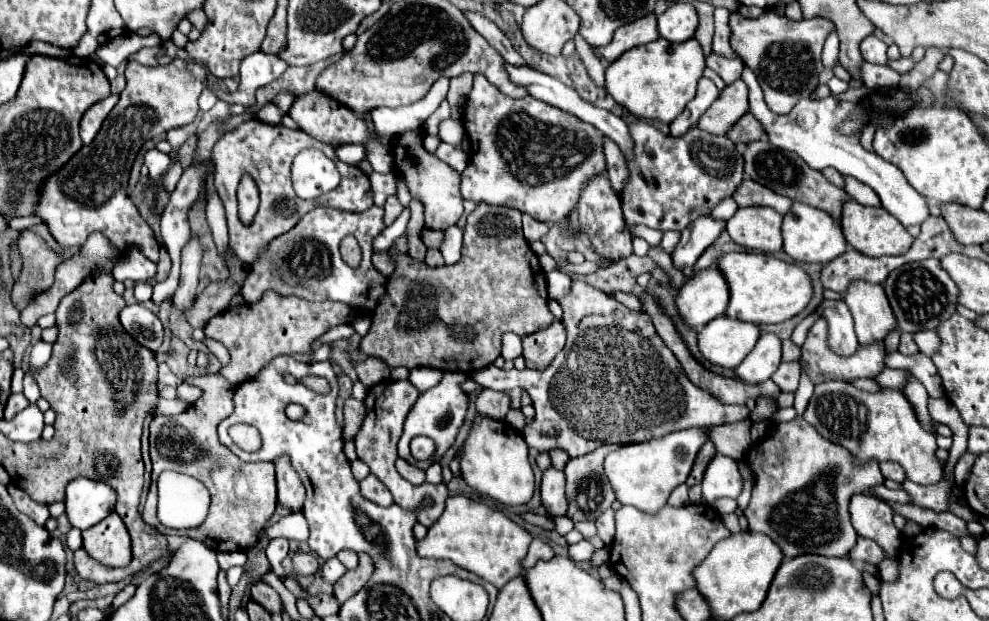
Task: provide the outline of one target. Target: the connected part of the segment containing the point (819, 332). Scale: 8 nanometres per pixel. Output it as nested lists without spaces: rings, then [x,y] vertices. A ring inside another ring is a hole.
[[[818,318],[814,326],[808,332],[806,342],[802,344],[802,358],[808,362],[806,370],[812,378],[812,382],[824,382],[824,380],[850,380],[850,378],[872,378],[878,372],[884,370],[884,342],[872,342],[872,346],[858,346],[856,354],[844,358],[836,354],[828,346],[828,324],[824,318]]]

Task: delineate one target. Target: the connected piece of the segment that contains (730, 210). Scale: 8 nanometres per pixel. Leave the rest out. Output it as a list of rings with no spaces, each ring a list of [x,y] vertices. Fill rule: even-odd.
[[[728,198],[728,200],[722,200],[722,202],[710,212],[710,216],[712,216],[714,220],[728,220],[736,210],[738,210],[736,202],[734,202],[732,198]]]

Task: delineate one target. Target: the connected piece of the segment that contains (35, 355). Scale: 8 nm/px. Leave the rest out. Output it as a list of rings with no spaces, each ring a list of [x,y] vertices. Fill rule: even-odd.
[[[40,340],[32,346],[32,352],[30,352],[30,368],[40,368],[44,364],[48,364],[48,358],[52,356],[52,342],[46,342],[46,340]]]

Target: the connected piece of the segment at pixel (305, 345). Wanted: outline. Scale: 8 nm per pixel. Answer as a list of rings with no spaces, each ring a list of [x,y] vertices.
[[[266,292],[258,304],[244,304],[238,308],[224,310],[222,314],[208,320],[204,334],[222,342],[230,352],[230,362],[220,368],[220,374],[232,384],[250,380],[266,362],[276,356],[290,356],[294,352],[310,354],[310,344],[328,332],[332,326],[350,324],[358,314],[340,302],[306,302],[296,296],[280,296]]]

